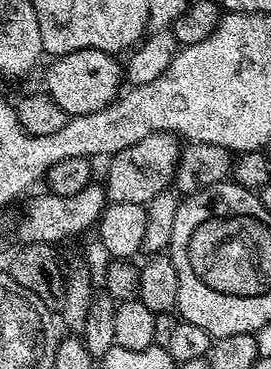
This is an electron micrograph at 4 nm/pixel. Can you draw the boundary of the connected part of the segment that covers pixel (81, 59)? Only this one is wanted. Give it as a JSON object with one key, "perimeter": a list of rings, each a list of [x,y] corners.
{"perimeter":[[[74,50],[65,56],[55,57],[51,61],[48,73],[44,76],[43,87],[50,98],[62,106],[65,114],[73,116],[85,116],[94,114],[94,110],[102,110],[110,106],[117,96],[121,95],[120,80],[122,84],[122,64],[111,52],[102,50]]]}

